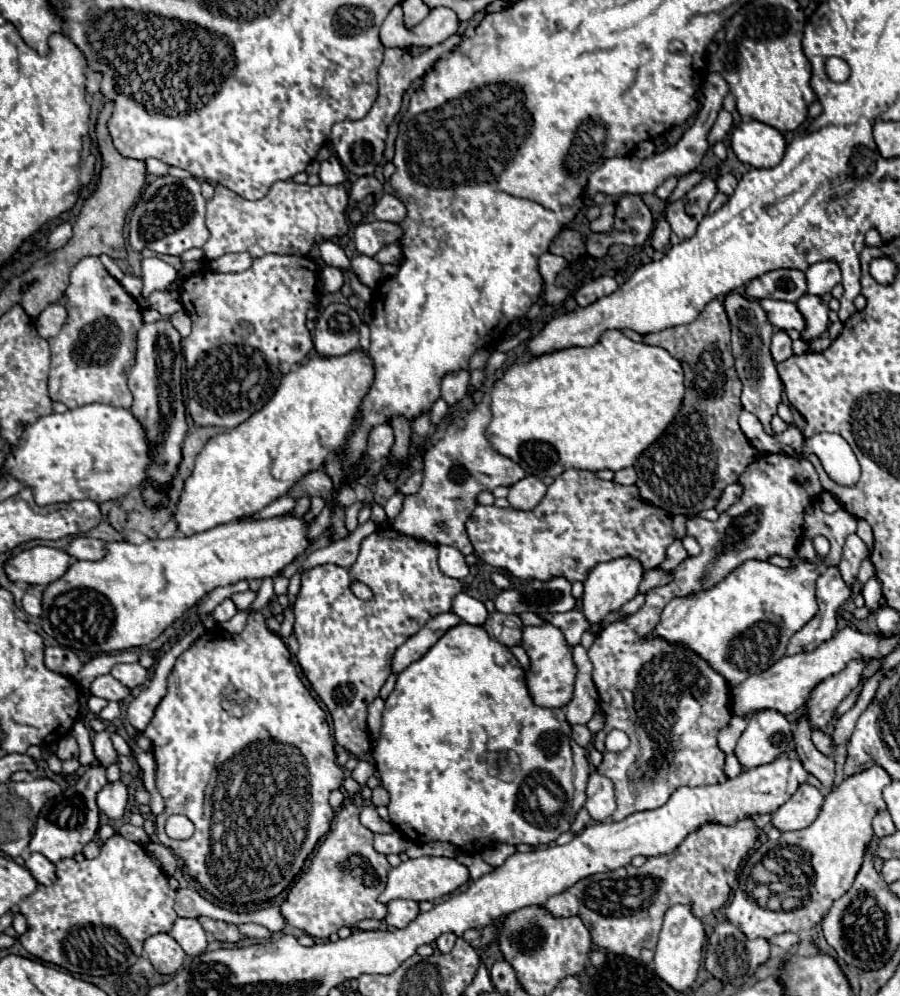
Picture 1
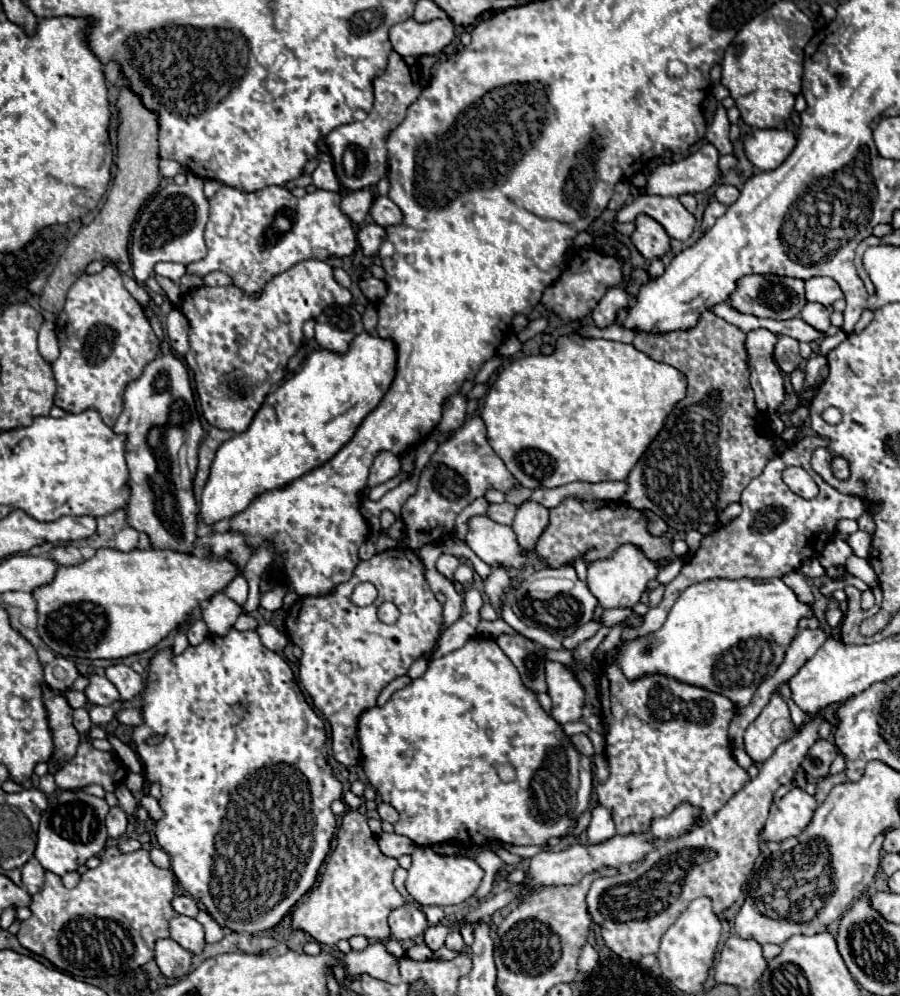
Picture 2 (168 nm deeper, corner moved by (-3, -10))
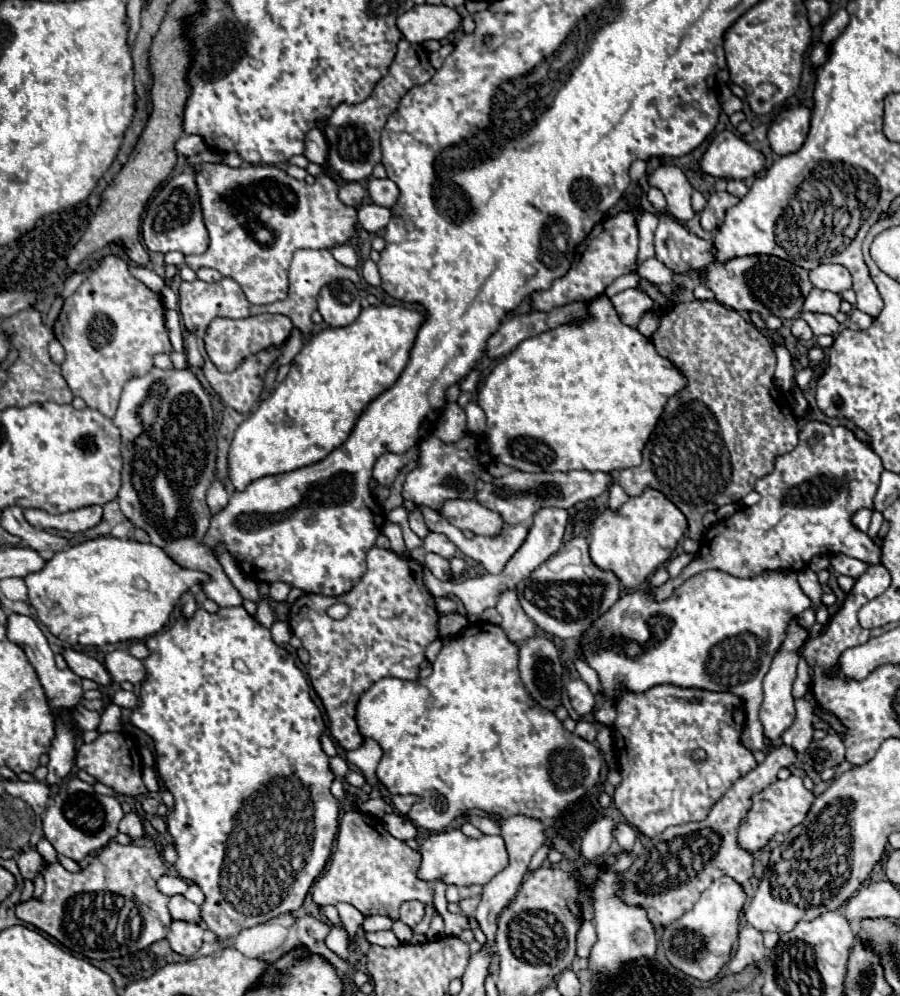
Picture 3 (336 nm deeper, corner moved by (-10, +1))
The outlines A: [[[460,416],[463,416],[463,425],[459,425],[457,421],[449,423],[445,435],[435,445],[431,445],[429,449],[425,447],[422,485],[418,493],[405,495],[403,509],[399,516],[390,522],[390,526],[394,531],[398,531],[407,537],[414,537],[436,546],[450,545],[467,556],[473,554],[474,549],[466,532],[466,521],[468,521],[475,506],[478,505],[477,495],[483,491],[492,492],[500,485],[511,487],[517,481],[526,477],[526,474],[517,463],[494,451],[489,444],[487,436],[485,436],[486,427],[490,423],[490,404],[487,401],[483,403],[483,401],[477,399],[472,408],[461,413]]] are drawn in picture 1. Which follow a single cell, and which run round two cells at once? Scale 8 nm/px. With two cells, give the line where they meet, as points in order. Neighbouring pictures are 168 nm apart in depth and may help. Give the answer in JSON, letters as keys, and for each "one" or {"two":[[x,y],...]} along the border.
{"A":"one"}

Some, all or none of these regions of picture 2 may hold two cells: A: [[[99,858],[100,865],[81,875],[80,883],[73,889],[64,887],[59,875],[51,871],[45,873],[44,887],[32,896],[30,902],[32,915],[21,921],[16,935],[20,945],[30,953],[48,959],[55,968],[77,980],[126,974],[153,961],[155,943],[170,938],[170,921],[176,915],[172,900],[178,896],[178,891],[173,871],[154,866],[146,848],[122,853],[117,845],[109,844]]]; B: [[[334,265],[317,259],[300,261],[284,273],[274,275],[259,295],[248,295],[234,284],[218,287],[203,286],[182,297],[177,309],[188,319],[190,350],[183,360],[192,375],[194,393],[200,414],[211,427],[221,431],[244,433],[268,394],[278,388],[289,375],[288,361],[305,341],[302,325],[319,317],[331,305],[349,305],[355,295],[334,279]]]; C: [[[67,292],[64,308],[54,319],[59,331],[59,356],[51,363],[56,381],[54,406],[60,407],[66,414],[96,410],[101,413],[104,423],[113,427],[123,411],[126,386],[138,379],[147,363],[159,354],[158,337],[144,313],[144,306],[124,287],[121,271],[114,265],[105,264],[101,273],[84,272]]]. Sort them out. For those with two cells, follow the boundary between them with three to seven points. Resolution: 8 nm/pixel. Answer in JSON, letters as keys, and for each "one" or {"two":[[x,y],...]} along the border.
{"A":"one","B":"one","C":"one"}

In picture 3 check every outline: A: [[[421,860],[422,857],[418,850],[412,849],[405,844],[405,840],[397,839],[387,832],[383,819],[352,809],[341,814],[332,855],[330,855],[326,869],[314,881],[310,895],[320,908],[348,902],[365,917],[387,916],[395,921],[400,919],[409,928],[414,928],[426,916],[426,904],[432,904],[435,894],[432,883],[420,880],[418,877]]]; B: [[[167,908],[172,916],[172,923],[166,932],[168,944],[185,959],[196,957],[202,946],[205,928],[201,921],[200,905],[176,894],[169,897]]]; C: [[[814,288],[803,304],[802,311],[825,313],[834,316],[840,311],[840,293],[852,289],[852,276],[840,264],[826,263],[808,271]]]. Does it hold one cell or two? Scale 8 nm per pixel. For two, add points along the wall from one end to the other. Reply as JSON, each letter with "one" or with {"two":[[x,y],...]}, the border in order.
{"A":{"two":[[425,905],[417,899],[408,899],[399,907],[400,918]]},"B":{"two":[[172,921],[174,919],[184,919],[201,923]]},"C":{"two":[[814,287],[835,291],[839,294]]}}

